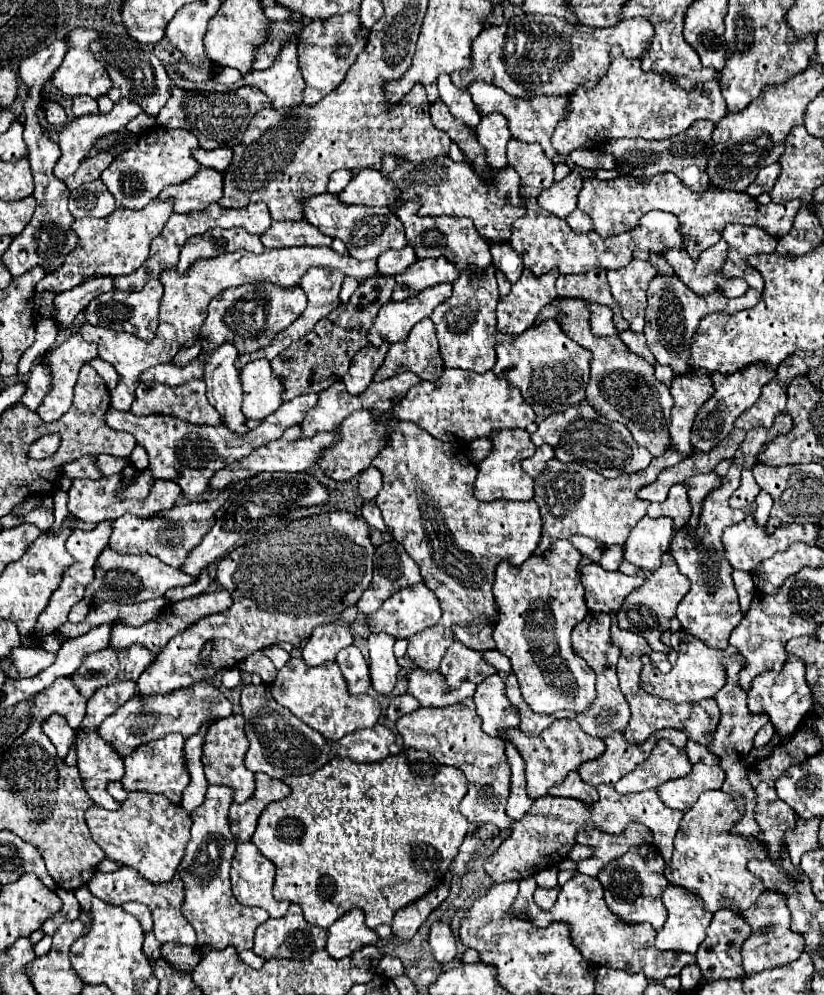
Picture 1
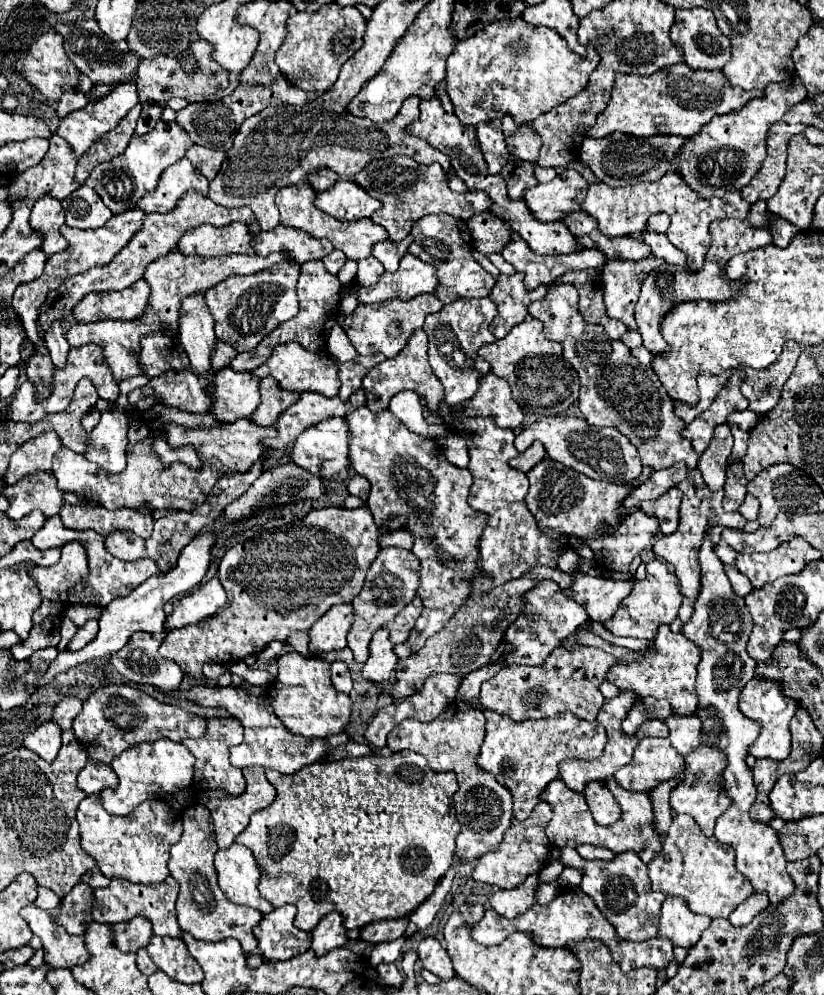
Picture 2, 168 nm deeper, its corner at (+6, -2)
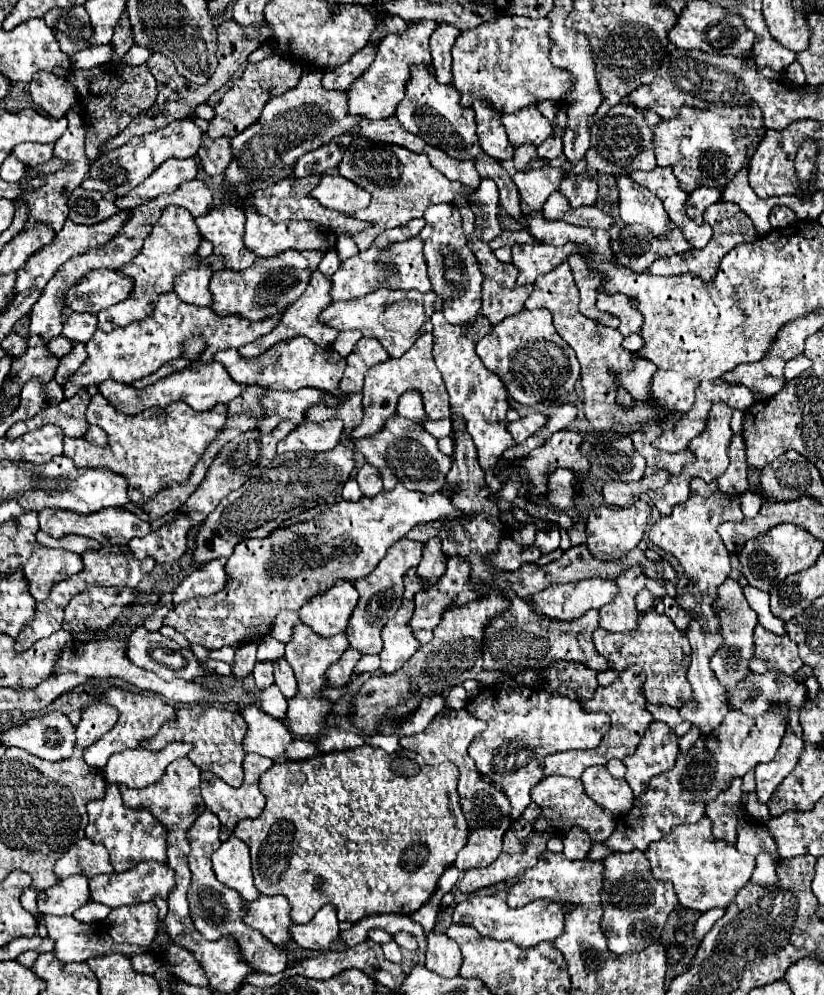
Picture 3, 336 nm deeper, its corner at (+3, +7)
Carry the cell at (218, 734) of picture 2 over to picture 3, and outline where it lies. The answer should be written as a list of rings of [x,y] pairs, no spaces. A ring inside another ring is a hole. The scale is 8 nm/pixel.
[[[183,706],[175,710],[175,718],[167,720],[153,738],[141,742],[141,748],[159,752],[171,742],[193,744],[193,750],[187,756],[199,766],[199,770],[213,772],[227,784],[239,786],[243,782],[241,762],[245,758],[245,750],[243,750],[245,730],[247,730],[247,724],[239,712],[221,710],[215,706]]]

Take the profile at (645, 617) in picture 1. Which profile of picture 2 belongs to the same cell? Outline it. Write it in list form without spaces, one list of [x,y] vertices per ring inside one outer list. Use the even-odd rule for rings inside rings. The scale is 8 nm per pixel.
[[[658,559],[646,563],[646,579],[636,581],[632,593],[620,603],[616,615],[604,625],[612,635],[618,637],[638,637],[638,639],[652,639],[658,633],[662,623],[672,623],[678,617],[680,605],[684,595],[680,593],[680,583],[674,573],[666,569],[666,565]]]

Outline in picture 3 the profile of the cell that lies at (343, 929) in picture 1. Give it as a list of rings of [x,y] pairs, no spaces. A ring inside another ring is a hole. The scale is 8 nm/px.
[[[325,904],[311,922],[293,924],[289,928],[293,942],[297,942],[305,950],[323,950],[339,936],[339,920],[335,914],[335,906]]]

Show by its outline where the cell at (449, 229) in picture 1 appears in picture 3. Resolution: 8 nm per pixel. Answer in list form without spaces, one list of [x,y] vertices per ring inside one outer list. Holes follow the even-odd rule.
[[[435,204],[435,206],[429,206],[425,210],[425,228],[421,230],[421,240],[425,242],[425,262],[427,262],[427,268],[429,268],[429,280],[433,284],[433,292],[439,294],[445,304],[443,304],[443,314],[447,318],[449,324],[457,324],[457,326],[465,326],[465,324],[473,324],[475,318],[479,316],[479,308],[481,308],[481,282],[483,282],[483,276],[481,276],[481,270],[479,270],[479,264],[475,262],[475,256],[471,254],[471,248],[469,248],[469,242],[463,234],[463,228],[461,228],[461,214],[455,206],[451,204]]]

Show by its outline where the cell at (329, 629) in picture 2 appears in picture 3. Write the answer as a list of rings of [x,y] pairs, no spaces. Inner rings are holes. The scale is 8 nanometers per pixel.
[[[337,580],[325,592],[301,606],[299,618],[319,636],[343,634],[349,616],[359,600],[359,592],[349,580]]]

